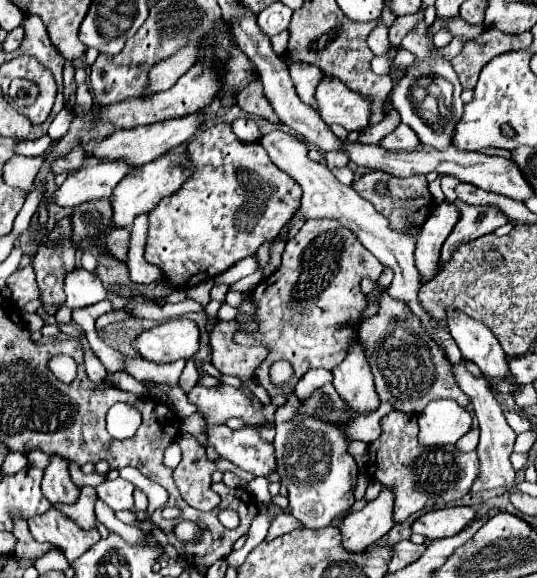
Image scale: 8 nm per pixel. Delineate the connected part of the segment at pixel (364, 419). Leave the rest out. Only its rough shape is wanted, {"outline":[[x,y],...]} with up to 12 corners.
{"outline":[[381,402],[377,412],[347,422],[347,438],[373,442],[381,434],[381,418],[393,410]]}

